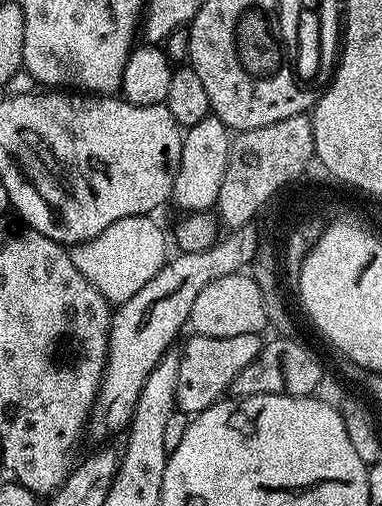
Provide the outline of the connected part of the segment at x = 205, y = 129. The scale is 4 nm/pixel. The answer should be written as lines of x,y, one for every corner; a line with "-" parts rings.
211,113
202,121
198,121
198,125
189,127
183,132
181,161
174,177
170,198
173,204
176,202
181,207
181,212
211,212
215,208
218,193
222,189
222,177
226,177
229,146
229,127

